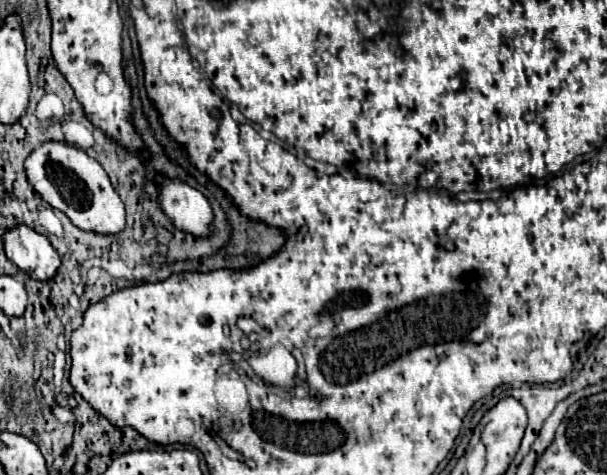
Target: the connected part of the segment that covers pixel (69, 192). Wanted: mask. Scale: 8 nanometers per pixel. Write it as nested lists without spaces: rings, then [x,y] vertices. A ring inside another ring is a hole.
[[[49,140],[25,158],[25,172],[35,192],[53,208],[67,214],[77,228],[101,234],[117,234],[125,228],[125,210],[119,194],[113,190],[101,164],[87,156],[85,150],[67,142]]]

